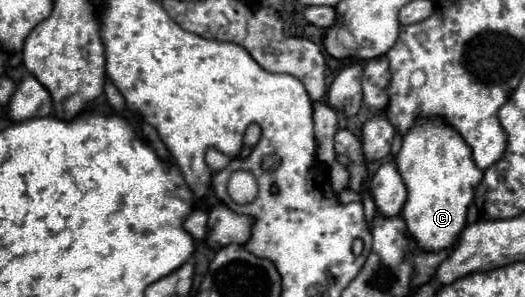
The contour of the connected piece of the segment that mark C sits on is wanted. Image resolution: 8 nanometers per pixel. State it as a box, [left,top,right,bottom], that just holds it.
[395,118,483,252]

